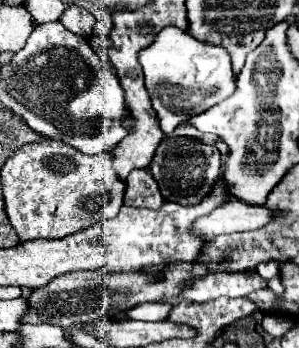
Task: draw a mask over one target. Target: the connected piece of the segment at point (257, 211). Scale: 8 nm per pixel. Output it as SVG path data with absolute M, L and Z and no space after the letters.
M232 199L230 203L214 209L210 215L200 217L194 223L194 231L200 237L212 239L224 233L260 229L280 215L282 215L280 211L268 209L266 205L244 205L242 201Z

